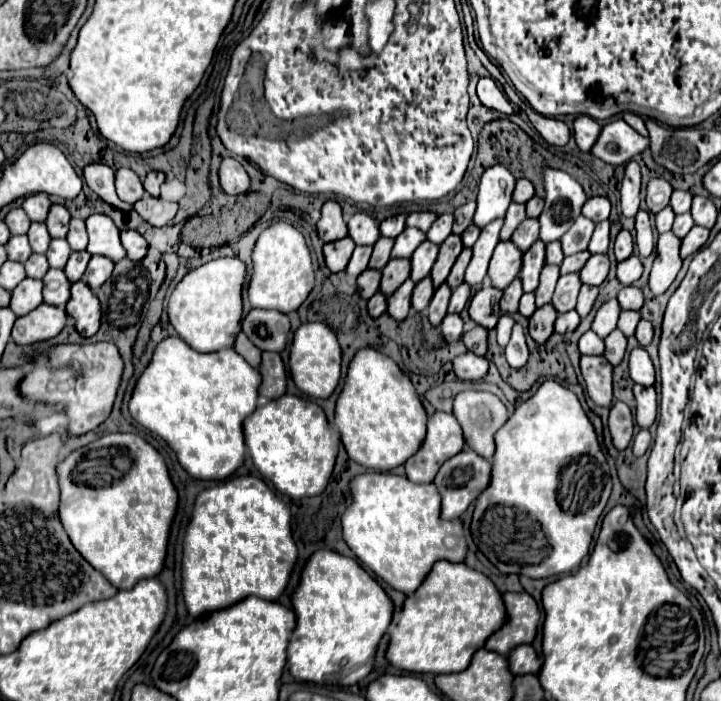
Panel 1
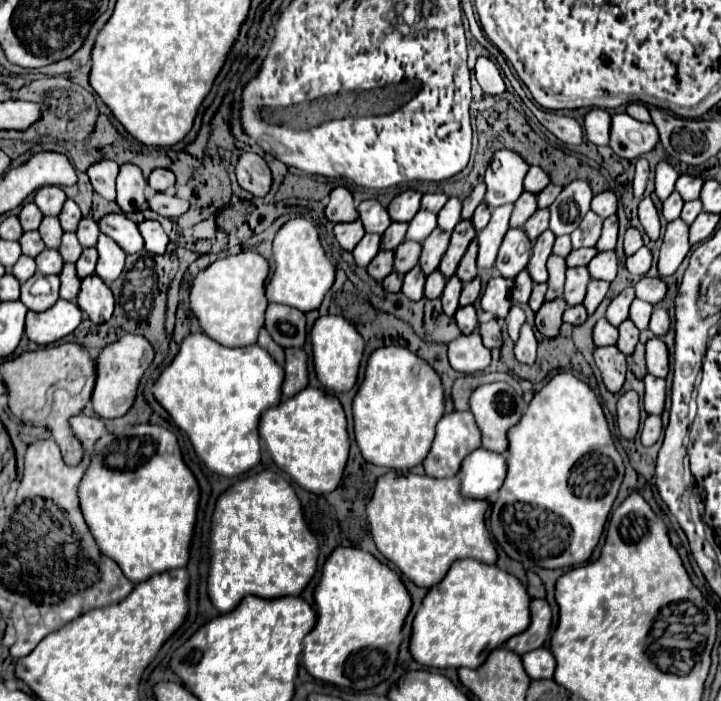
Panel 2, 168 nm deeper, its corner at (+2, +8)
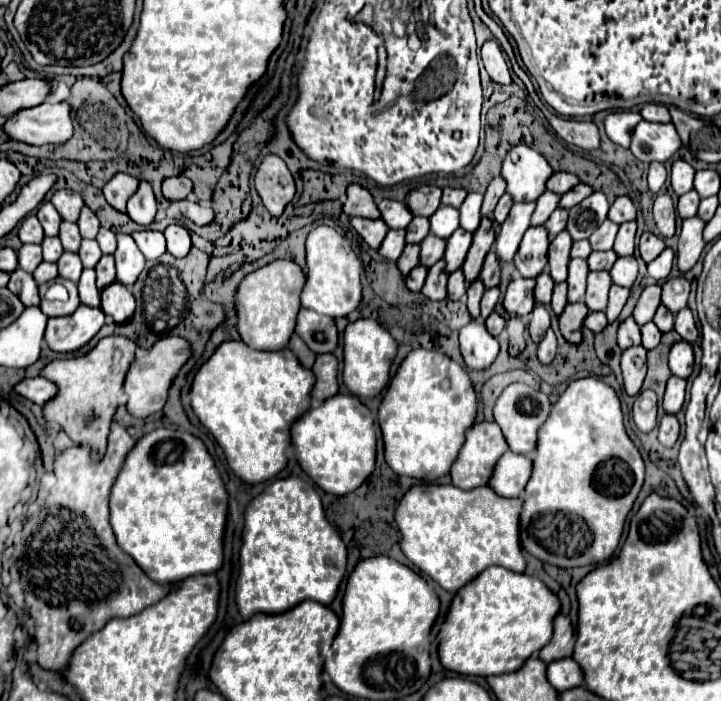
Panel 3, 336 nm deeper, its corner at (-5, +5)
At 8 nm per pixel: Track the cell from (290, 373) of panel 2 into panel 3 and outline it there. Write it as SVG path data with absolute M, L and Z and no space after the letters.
M322 353L316 357L316 387L312 391L314 399L326 401L338 393L338 363L340 361L332 353Z

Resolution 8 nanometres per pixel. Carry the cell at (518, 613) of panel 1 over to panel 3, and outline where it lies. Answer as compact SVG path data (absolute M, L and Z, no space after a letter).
M558 615L554 619L554 635L552 635L550 643L544 649L540 649L538 657L544 663L552 663L552 661L558 661L564 657L572 657L574 643L576 643L576 639L574 639L574 627L572 627L570 619L564 615Z

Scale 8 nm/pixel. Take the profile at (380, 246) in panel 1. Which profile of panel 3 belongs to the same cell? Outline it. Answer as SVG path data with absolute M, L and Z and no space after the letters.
M414 217L406 231L408 231L408 235L406 235L408 243L420 243L420 241L424 241L424 237L430 233L428 217Z

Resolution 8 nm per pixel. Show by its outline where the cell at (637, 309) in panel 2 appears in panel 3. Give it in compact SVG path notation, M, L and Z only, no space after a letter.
M660 307L656 311L656 317L654 317L654 323L660 327L660 331L672 331L674 329L674 313L668 311L666 307Z

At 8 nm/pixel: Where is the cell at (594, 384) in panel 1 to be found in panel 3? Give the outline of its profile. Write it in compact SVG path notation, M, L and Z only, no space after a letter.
M628 347L622 353L622 375L624 375L624 391L628 395L638 395L642 381L646 377L646 349L644 347Z

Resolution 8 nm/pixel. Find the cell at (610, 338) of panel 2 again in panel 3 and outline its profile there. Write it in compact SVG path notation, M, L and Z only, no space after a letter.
M628 317L624 323L620 323L618 345L622 349L628 349L632 345L640 345L640 325L632 317Z

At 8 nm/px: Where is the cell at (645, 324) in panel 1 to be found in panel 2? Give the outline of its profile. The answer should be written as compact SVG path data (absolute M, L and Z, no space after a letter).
M653 310L651 314L651 320L649 320L649 330L655 334L655 336L663 336L667 330L669 330L669 314L667 310Z

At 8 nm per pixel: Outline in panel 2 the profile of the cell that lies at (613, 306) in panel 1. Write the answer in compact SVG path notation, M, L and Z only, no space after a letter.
M625 288L617 298L611 300L611 304L607 306L605 312L605 320L609 320L609 324L619 326L627 316L629 316L629 304L633 300L633 288Z

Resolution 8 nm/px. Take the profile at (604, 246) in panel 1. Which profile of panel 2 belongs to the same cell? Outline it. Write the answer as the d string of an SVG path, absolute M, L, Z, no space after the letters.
M609 216L603 220L603 232L597 240L597 250L613 250L617 244L617 216Z

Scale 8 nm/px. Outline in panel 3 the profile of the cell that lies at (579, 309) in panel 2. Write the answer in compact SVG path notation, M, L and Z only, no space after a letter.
M588 313L586 321L584 321L584 327L592 329L594 333L600 333L606 325L608 325L608 319L604 313Z

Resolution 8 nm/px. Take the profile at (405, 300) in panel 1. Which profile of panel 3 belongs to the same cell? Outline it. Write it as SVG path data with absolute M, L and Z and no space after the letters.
M438 261L436 265L430 267L430 273L426 277L426 283L424 283L422 293L428 299L432 299L432 301L442 301L442 299L448 297L446 283L448 283L448 273L444 271L444 261Z

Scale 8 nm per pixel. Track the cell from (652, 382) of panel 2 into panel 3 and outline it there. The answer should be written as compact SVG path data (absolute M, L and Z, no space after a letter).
M670 377L666 385L666 395L664 395L666 413L678 413L684 405L684 397L686 397L686 379Z

